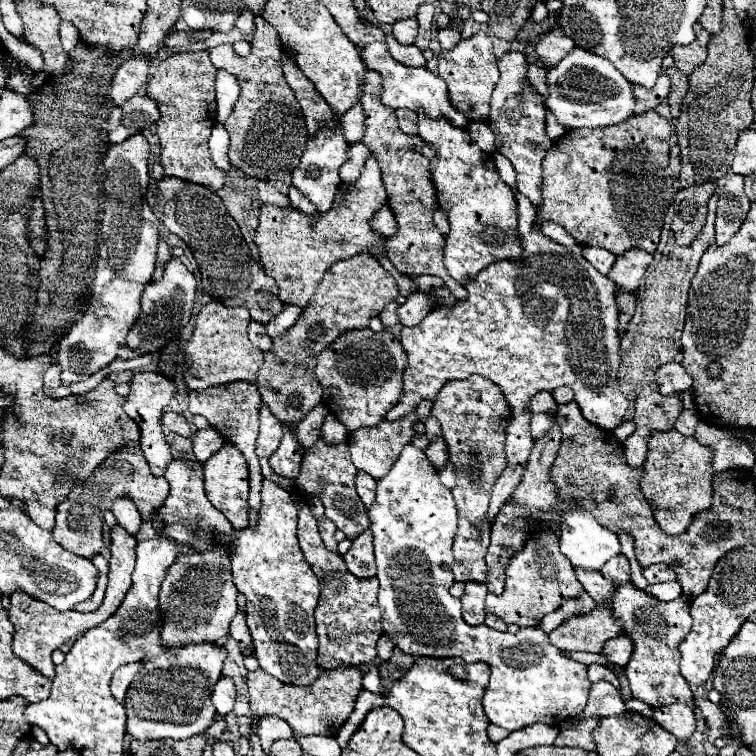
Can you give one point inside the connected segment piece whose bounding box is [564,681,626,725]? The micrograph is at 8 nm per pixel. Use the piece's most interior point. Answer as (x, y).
(605, 700)

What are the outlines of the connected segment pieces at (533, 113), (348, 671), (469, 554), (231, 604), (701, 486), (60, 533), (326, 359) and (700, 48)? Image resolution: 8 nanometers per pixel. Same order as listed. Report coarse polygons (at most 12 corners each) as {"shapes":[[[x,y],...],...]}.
{"shapes":[[[524,53],[498,59],[488,125],[540,207],[552,147],[546,107],[526,79]],[[358,667],[322,671],[312,687],[248,673],[252,717],[296,735],[332,735],[350,717]],[[472,375],[432,415],[456,473],[454,579],[486,581],[510,405]],[[228,539],[160,585],[164,647],[218,643],[234,619]],[[654,431],[640,491],[668,535],[712,503],[712,449]],[[124,447],[58,505],[54,539],[92,559],[104,549],[104,511],[132,499],[154,539],[168,497],[140,447]],[[342,333],[316,365],[324,403],[376,427],[404,395],[390,333]],[[696,27],[690,45],[674,45],[674,65],[684,73],[704,63],[712,35]]]}

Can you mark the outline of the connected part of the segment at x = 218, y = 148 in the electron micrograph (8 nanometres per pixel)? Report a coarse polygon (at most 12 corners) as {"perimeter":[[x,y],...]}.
{"perimeter":[[214,125],[208,145],[214,165],[230,169],[228,131]]}

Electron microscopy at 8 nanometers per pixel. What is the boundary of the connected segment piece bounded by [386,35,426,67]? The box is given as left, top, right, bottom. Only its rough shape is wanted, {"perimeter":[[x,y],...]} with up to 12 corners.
{"perimeter":[[386,35],[388,51],[408,67],[426,65],[423,52],[415,45],[400,45]]}

